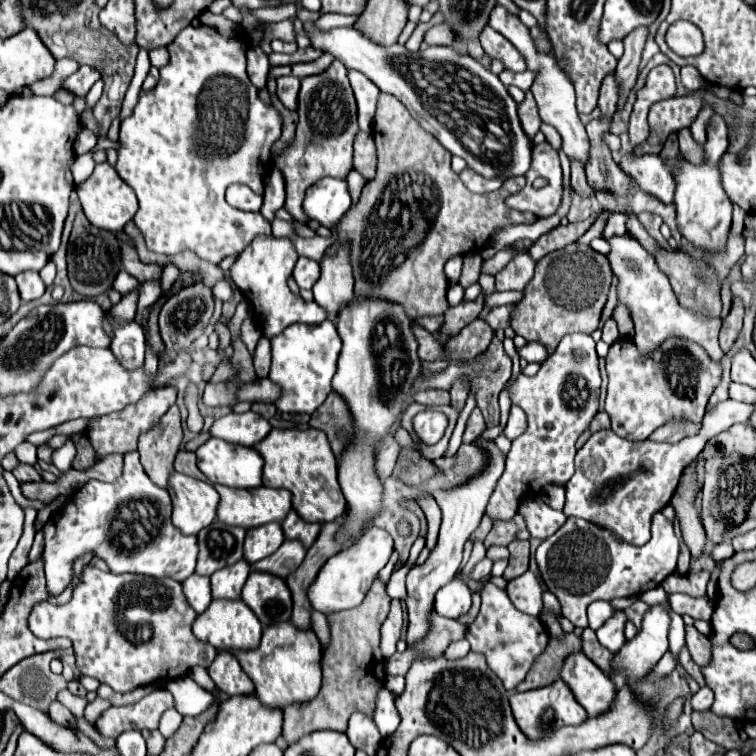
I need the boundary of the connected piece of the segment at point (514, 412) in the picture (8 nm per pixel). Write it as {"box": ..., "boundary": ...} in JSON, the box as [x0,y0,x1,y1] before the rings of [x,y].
{"box":[504,406,526,440],"boundary":[[[512,406],[510,416],[508,416],[508,424],[504,428],[504,436],[508,440],[514,440],[514,438],[522,436],[524,432],[526,432],[526,414],[518,406]]]}

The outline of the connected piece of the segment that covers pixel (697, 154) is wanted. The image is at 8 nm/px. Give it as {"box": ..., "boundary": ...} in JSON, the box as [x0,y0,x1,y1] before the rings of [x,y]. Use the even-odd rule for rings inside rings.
{"box":[678,128,704,164],"boundary":[[[684,128],[678,132],[678,140],[680,140],[680,152],[684,154],[684,158],[692,164],[704,164],[704,150],[692,140],[690,136],[690,130]]]}

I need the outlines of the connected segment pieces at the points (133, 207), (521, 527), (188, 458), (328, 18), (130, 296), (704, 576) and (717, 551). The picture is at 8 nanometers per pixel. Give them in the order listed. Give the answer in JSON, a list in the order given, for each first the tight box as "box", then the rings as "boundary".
[{"box":[76,164,138,232],"boundary":[[[96,164],[94,174],[76,186],[78,198],[82,202],[84,214],[88,220],[92,220],[92,224],[96,224],[98,228],[110,230],[110,232],[122,232],[122,228],[126,226],[126,222],[130,222],[138,210],[138,198],[132,192],[132,188],[118,176],[118,172],[108,164]]]},{"box":[484,514,530,546],"boundary":[[[516,514],[512,520],[496,520],[484,544],[486,546],[494,546],[494,544],[508,546],[512,540],[518,540],[518,538],[530,540],[530,532],[526,528],[526,520],[522,514]]]},{"box":[174,450,206,480],"boundary":[[[180,450],[178,456],[176,456],[176,462],[174,462],[174,468],[176,468],[176,472],[182,472],[186,476],[192,476],[192,478],[198,478],[198,480],[206,480],[206,476],[196,466],[196,454],[194,452]]]},{"box":[316,14,356,30],"boundary":[[[322,14],[316,20],[316,26],[320,30],[330,30],[334,26],[352,26],[356,22],[356,16],[344,16],[344,14]]]},{"box":[112,284,140,320],"boundary":[[[140,284],[138,288],[134,288],[132,292],[124,294],[122,300],[112,306],[112,312],[116,312],[116,316],[120,316],[120,320],[130,320],[136,316],[136,304],[138,304],[138,296],[140,296]]]},{"box":[662,570,710,596],"boundary":[[[700,570],[700,572],[690,572],[686,576],[676,576],[670,574],[664,582],[662,588],[672,594],[672,592],[684,592],[690,596],[704,596],[706,594],[706,584],[708,584],[710,572],[708,570]]]},{"box":[710,542,734,562],"boundary":[[[728,542],[716,544],[716,546],[714,546],[714,550],[710,552],[712,560],[716,560],[716,562],[720,562],[720,560],[724,560],[724,558],[730,558],[732,554],[734,554],[734,548],[732,548]]]}]

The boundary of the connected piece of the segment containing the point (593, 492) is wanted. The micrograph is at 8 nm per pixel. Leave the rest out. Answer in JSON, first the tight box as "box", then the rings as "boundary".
{"box":[566,400,754,546],"boundary":[[[724,400],[704,414],[702,430],[692,437],[684,437],[676,444],[668,442],[630,442],[612,430],[600,430],[576,454],[576,472],[566,482],[566,516],[584,518],[608,528],[628,544],[642,546],[650,540],[652,516],[670,504],[674,490],[686,466],[698,458],[710,436],[724,432],[736,422],[748,422],[754,404]]]}

